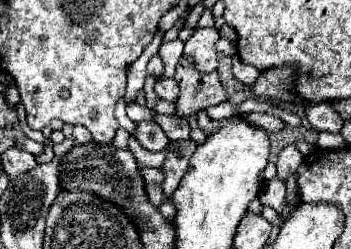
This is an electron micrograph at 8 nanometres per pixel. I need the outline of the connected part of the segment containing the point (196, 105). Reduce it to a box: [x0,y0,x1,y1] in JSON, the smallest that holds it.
[176,59,226,119]

